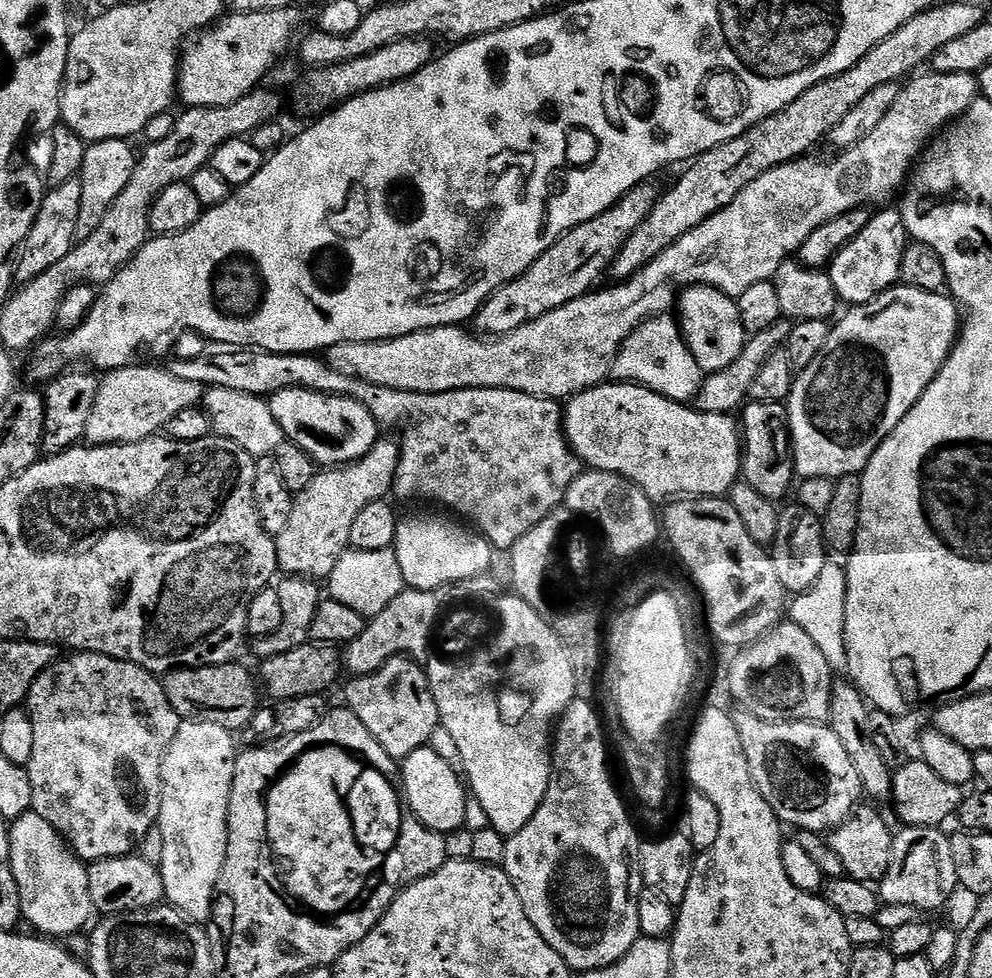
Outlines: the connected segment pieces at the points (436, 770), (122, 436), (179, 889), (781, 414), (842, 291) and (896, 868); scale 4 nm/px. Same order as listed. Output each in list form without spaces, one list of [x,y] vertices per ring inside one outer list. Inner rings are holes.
[[[432,747],[419,748],[403,761],[402,792],[408,807],[425,828],[430,828],[435,833],[447,834],[465,827],[470,799],[465,781],[461,773],[451,768]]]
[[[129,366],[118,368],[107,373],[105,380],[99,381],[96,390],[94,410],[90,414],[86,440],[92,446],[109,446],[114,444],[133,444],[135,440],[145,440],[147,436],[159,433],[182,410],[199,405],[206,392],[194,382],[174,378],[171,371],[160,368],[136,368]]]
[[[197,720],[184,722],[169,743],[164,758],[164,807],[160,809],[158,821],[164,831],[164,863],[159,865],[160,877],[164,879],[167,903],[181,908],[196,922],[207,921],[212,915],[224,859],[228,857],[228,807],[238,759],[238,747],[232,736],[229,729],[217,724]]]
[[[748,402],[743,405],[738,416],[742,428],[742,480],[754,486],[758,494],[767,500],[780,502],[784,495],[794,488],[794,461],[792,459],[792,441],[786,435],[788,410],[783,403],[766,404]]]
[[[880,212],[832,257],[830,275],[837,297],[845,305],[869,304],[874,297],[900,280],[900,263],[906,247],[906,229],[901,213]]]
[[[904,826],[895,833],[892,842],[892,866],[879,881],[879,899],[885,905],[901,904],[921,910],[927,908],[943,909],[948,896],[958,887],[954,870],[954,850],[952,841],[943,836],[939,827],[913,828]]]

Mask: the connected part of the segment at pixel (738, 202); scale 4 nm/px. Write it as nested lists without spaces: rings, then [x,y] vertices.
[[[858,146],[858,170],[854,170],[854,150],[853,148],[847,149],[843,154],[837,155],[835,158],[832,158],[832,172],[836,172],[836,168],[840,168],[840,172],[844,172],[844,176],[840,176],[840,184],[864,184],[864,192],[800,192],[800,172],[804,172],[804,184],[812,184],[812,180],[808,180],[808,164],[805,164],[802,159],[793,160],[792,163],[784,165],[783,168],[775,168],[774,170],[770,170],[766,174],[762,174],[758,179],[754,182],[750,182],[750,186],[746,186],[746,190],[742,190],[738,193],[738,195],[734,198],[734,202],[730,202],[728,205],[725,206],[721,212],[716,212],[709,220],[706,222],[702,222],[697,228],[694,230],[690,230],[682,237],[678,242],[674,242],[670,245],[670,247],[663,252],[662,254],[658,254],[654,257],[648,264],[645,264],[643,268],[640,269],[639,272],[636,272],[629,280],[625,280],[623,282],[617,283],[615,286],[616,288],[608,288],[605,292],[599,292],[599,290],[593,291],[591,294],[587,296],[579,296],[577,300],[572,300],[569,304],[563,304],[560,308],[555,308],[553,312],[546,313],[542,318],[538,318],[537,320],[531,320],[529,324],[526,326],[522,326],[518,330],[514,330],[510,334],[506,334],[505,336],[498,336],[492,339],[488,338],[477,338],[475,335],[472,336],[464,336],[464,328],[460,326],[449,326],[447,328],[429,328],[423,332],[412,332],[408,336],[397,336],[395,338],[389,338],[386,340],[369,340],[363,344],[336,344],[334,347],[327,349],[326,352],[326,360],[329,365],[335,371],[345,375],[345,376],[355,376],[357,380],[365,380],[368,384],[377,384],[378,386],[382,386],[383,388],[397,388],[398,390],[402,390],[403,392],[455,392],[457,388],[513,388],[515,392],[525,392],[526,394],[530,394],[531,396],[546,396],[549,398],[561,398],[560,396],[564,396],[563,398],[571,398],[576,395],[578,392],[583,392],[590,388],[595,388],[607,381],[609,379],[610,373],[613,371],[616,356],[620,352],[620,349],[624,347],[625,340],[628,339],[629,336],[632,335],[633,332],[636,331],[637,328],[640,327],[641,324],[644,323],[646,320],[651,320],[658,316],[663,316],[665,314],[671,313],[673,311],[674,305],[677,303],[678,300],[678,292],[676,288],[676,284],[680,284],[679,286],[707,286],[709,288],[717,288],[720,292],[725,292],[728,296],[733,298],[739,298],[745,290],[747,290],[750,286],[754,286],[755,284],[762,284],[768,281],[771,281],[777,270],[779,270],[780,265],[785,263],[793,254],[798,253],[800,251],[800,247],[796,245],[796,240],[800,240],[800,236],[804,236],[804,232],[808,232],[808,228],[815,231],[816,228],[822,227],[822,225],[826,223],[830,223],[832,220],[838,219],[840,216],[847,216],[848,213],[852,213],[854,211],[863,209],[866,205],[863,204],[876,204],[882,198],[888,198],[893,195],[892,191],[888,188],[888,176],[884,176],[884,172],[880,172],[880,176],[872,176],[872,172],[876,172],[876,168],[868,168],[868,164],[866,166],[862,166],[862,170],[860,170],[860,148]]]

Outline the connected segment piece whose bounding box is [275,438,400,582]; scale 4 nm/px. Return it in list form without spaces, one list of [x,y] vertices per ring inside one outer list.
[[[380,438],[357,463],[337,466],[316,475],[310,487],[295,497],[290,514],[290,526],[286,526],[286,530],[282,530],[282,534],[275,537],[276,562],[279,571],[289,577],[307,578],[312,582],[320,582],[323,576],[324,579],[331,577],[334,566],[340,560],[340,555],[349,551],[350,526],[354,526],[354,518],[358,518],[358,514],[362,514],[366,506],[370,506],[375,500],[385,499],[393,491],[399,461],[399,443],[395,439],[392,441]]]

